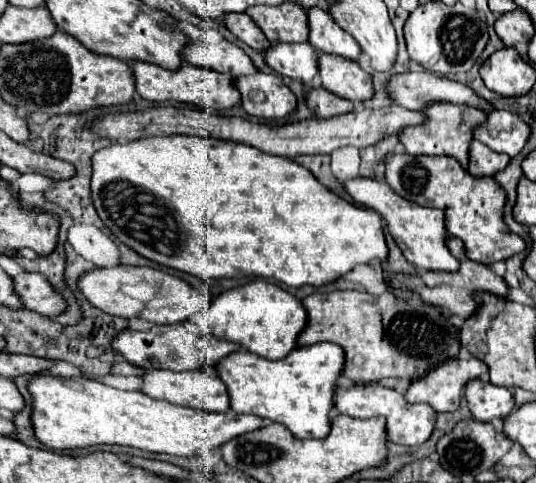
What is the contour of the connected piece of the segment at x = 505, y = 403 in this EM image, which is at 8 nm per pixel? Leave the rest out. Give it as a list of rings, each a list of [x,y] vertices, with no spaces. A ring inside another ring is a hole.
[[[469,380],[465,386],[465,398],[473,418],[479,422],[505,418],[515,406],[513,394],[507,388],[483,380]]]

